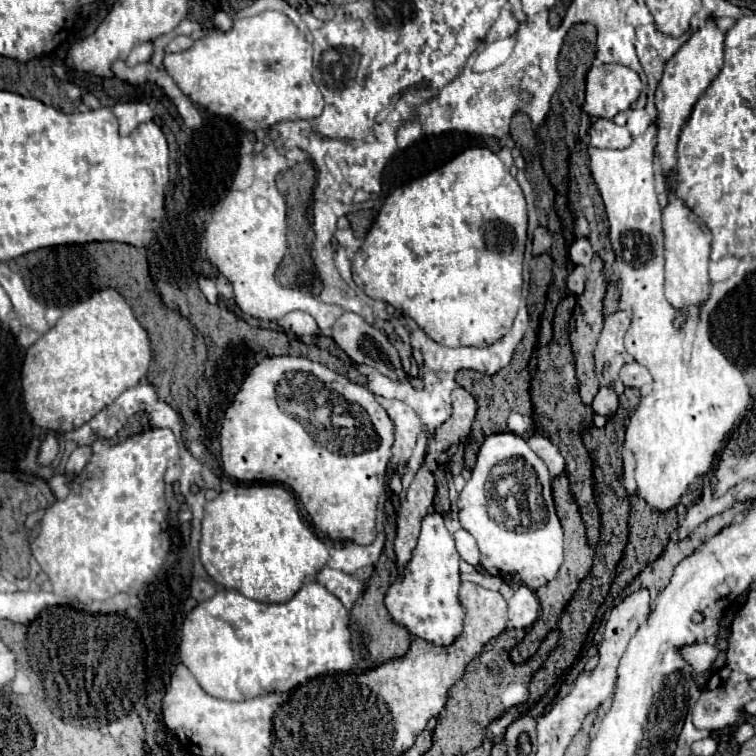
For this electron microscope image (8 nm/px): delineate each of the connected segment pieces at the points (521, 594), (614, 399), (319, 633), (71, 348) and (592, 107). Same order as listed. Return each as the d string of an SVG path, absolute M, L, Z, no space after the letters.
M521 585L507 603L509 603L507 627L529 629L535 623L539 615L539 599L533 589L529 589L527 585Z
M601 387L599 393L595 395L591 407L595 413L599 413L603 417L611 417L611 415L615 415L615 411L619 407L619 397L615 395L615 391L611 391L611 387Z
M315 581L305 583L291 601L279 605L259 603L247 599L239 591L223 589L215 593L209 601L199 603L185 617L181 627L183 635L179 655L183 659L183 665L193 673L203 691L211 697L225 701L245 701L267 691L287 693L317 675L349 671L353 667L351 635L347 621L349 613L341 605L341 601Z
M115 289L98 290L81 303L65 306L69 309L57 325L27 349L21 369L27 413L35 425L55 433L87 423L123 391L135 387L151 363L149 337Z
M596 40L596 55L595 59L592 63L591 69L589 69L589 73L587 73L587 91L585 91L585 105L583 105L583 111L587 113L587 115L591 115L591 117L603 117L603 119L613 119L619 111L625 111L625 109L629 109L635 101L637 101L637 97L639 97L639 93L641 93L641 79L639 79L639 75L633 71L633 69L629 69L629 67L625 67L625 65L617 65L617 63L601 63L599 59L597 59L597 40Z

